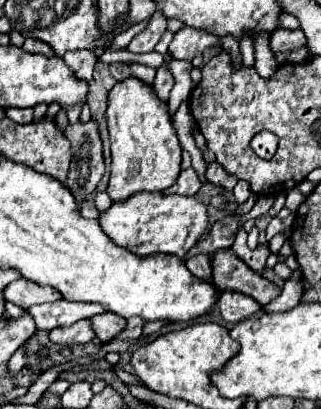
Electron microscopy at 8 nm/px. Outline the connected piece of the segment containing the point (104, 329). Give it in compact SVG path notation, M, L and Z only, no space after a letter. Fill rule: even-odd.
M106 312L106 314L98 314L92 318L92 328L102 342L110 342L126 328L126 320L118 318L118 314Z

